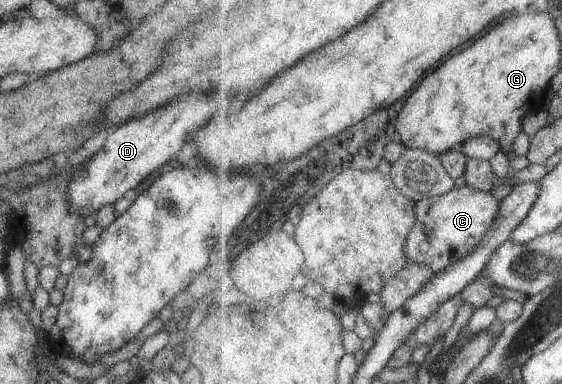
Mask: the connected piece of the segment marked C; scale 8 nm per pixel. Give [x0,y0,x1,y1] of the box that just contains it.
[405,187,502,273]

